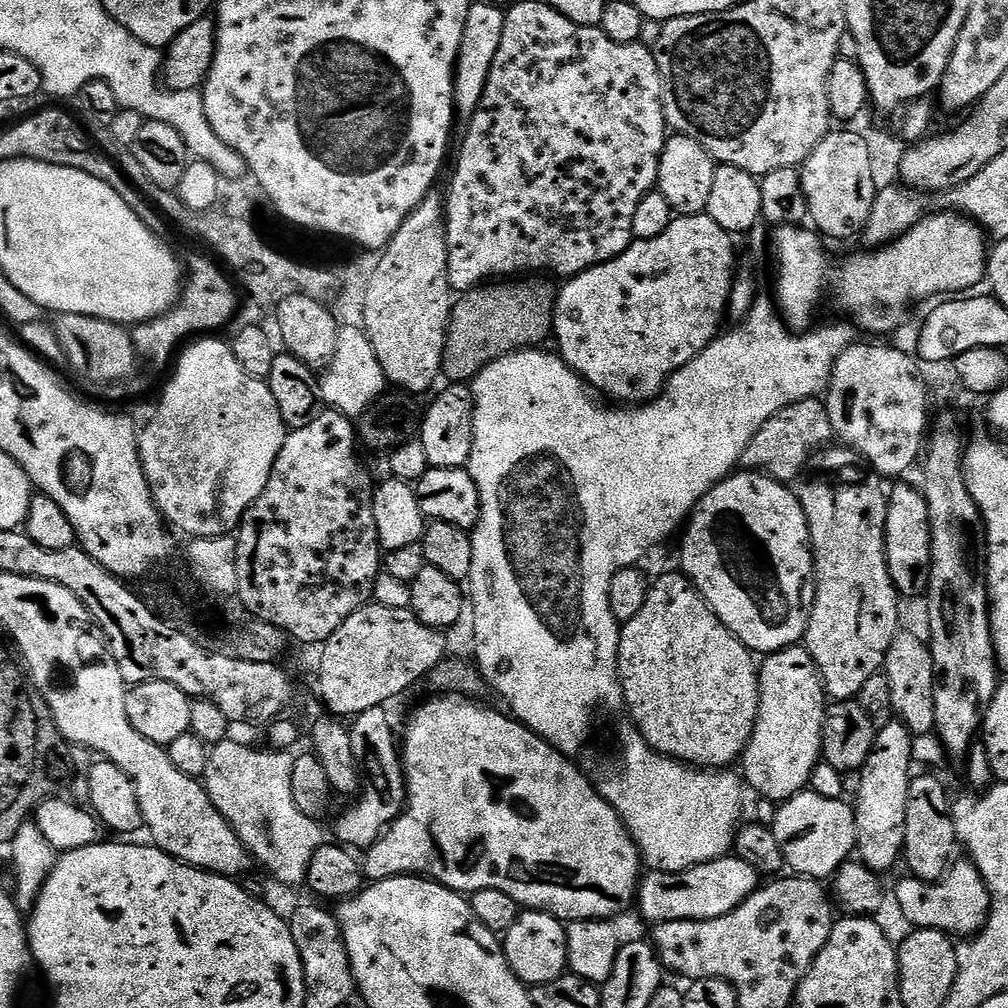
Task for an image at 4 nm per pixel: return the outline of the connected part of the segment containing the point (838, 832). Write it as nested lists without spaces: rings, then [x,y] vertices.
[[[811,790],[799,792],[797,796],[791,796],[789,800],[783,801],[776,809],[776,817],[771,824],[774,838],[784,855],[785,865],[795,875],[806,876],[821,882],[835,877],[844,864],[848,863],[850,857],[856,852],[856,813],[847,799],[831,800],[822,798],[822,794],[814,794]]]

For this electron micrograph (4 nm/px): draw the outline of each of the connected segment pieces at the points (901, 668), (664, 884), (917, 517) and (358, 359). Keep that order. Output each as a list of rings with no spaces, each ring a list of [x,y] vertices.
[[[903,630],[896,633],[884,659],[883,671],[888,674],[890,700],[893,712],[915,737],[931,735],[936,727],[934,694],[936,693],[936,667],[931,647],[915,635]]]
[[[735,854],[688,868],[685,872],[649,871],[640,881],[638,909],[655,926],[675,920],[713,920],[730,914],[761,887],[762,876]]]
[[[900,484],[889,493],[884,545],[892,583],[901,597],[921,596],[927,591],[932,562],[932,531],[929,507],[923,493],[916,487]]]
[[[343,325],[339,332],[334,361],[321,375],[320,389],[325,405],[349,419],[359,419],[365,409],[371,407],[385,393],[387,384],[374,348],[370,346],[363,329],[359,325]]]

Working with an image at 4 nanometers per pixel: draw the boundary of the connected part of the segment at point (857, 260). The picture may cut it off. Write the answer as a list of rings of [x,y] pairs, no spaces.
[[[940,210],[935,214],[929,214],[924,219],[918,221],[916,225],[909,230],[906,234],[902,234],[898,239],[893,240],[892,243],[877,247],[875,250],[864,250],[868,252],[862,252],[858,256],[852,256],[849,260],[844,260],[841,264],[835,264],[834,261],[828,257],[828,252],[824,249],[825,241],[821,239],[815,231],[809,230],[804,226],[780,226],[775,229],[776,232],[771,233],[770,236],[770,252],[776,255],[776,296],[774,295],[775,303],[778,305],[778,311],[785,324],[788,325],[789,329],[793,333],[802,334],[808,329],[813,327],[812,324],[812,311],[820,304],[820,299],[829,292],[838,303],[844,307],[845,312],[850,316],[848,317],[858,328],[859,326],[870,332],[877,332],[877,337],[884,338],[887,332],[896,332],[904,323],[908,320],[908,315],[912,312],[912,307],[915,306],[919,300],[928,300],[931,296],[938,296],[936,298],[944,298],[949,294],[964,294],[968,291],[967,288],[975,286],[979,280],[983,281],[986,276],[986,270],[988,266],[988,253],[990,249],[989,241],[986,239],[986,233],[975,220],[951,210]]]

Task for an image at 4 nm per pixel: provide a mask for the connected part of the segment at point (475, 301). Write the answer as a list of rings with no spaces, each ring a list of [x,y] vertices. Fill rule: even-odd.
[[[512,278],[507,282],[485,282],[479,288],[463,293],[453,303],[452,317],[448,319],[448,337],[444,343],[445,377],[452,382],[471,382],[486,366],[511,352],[532,350],[553,335],[552,317],[556,315],[557,285],[544,278]]]

